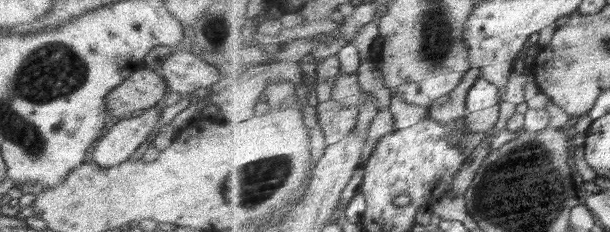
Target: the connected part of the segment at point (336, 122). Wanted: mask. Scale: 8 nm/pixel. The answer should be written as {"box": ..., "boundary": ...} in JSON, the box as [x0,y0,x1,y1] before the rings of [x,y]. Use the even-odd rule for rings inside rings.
{"box":[317,100,360,147],"boundary":[[[331,100],[317,107],[320,126],[326,135],[328,147],[341,142],[356,130],[360,121],[360,108],[341,107]]]}

